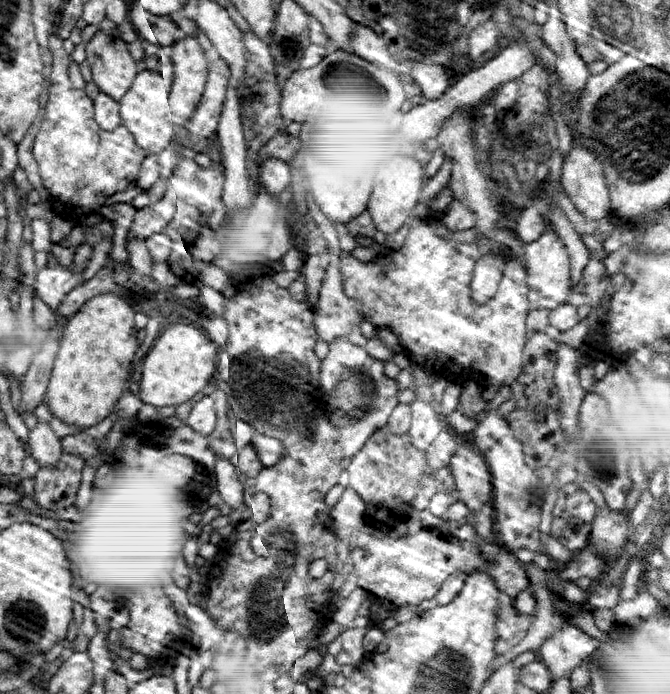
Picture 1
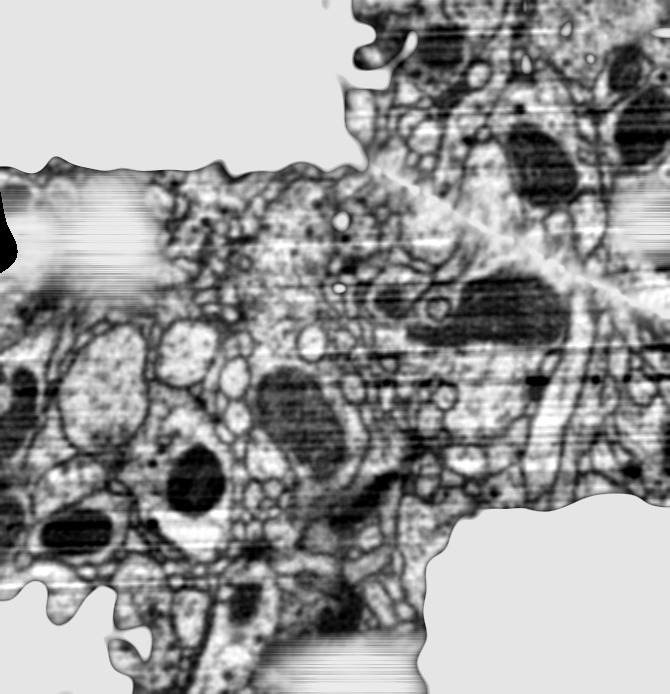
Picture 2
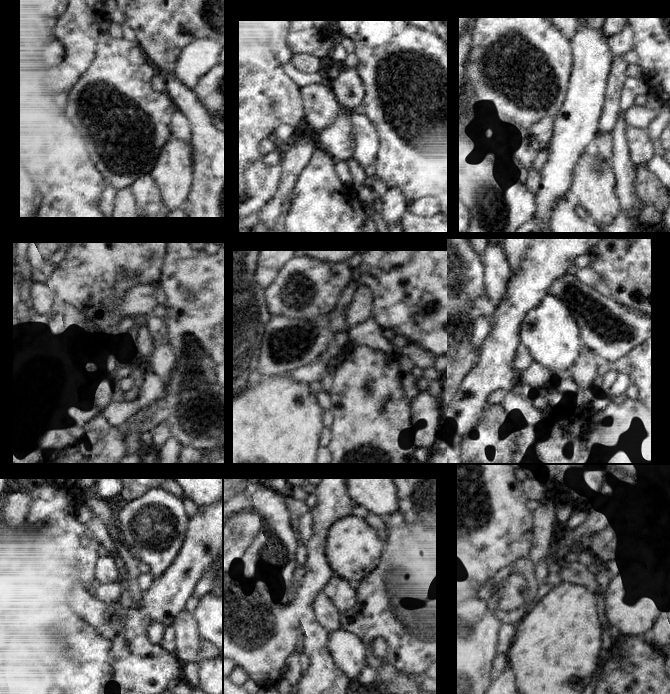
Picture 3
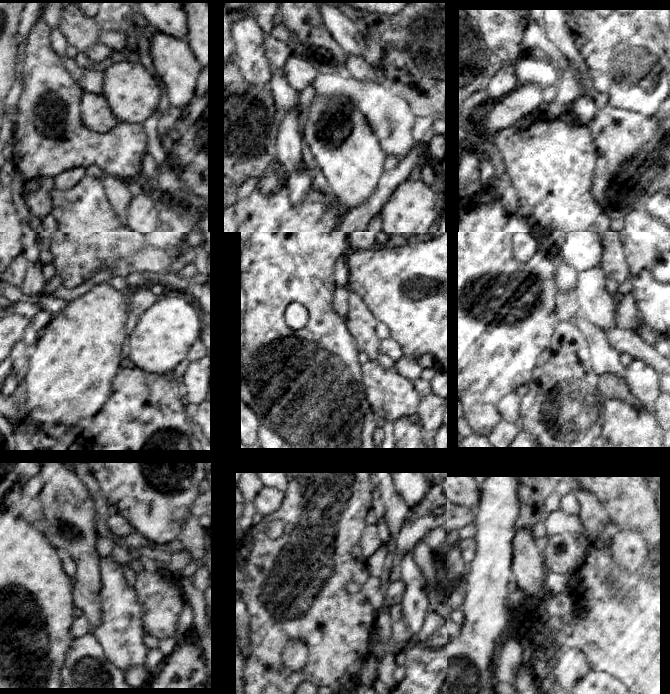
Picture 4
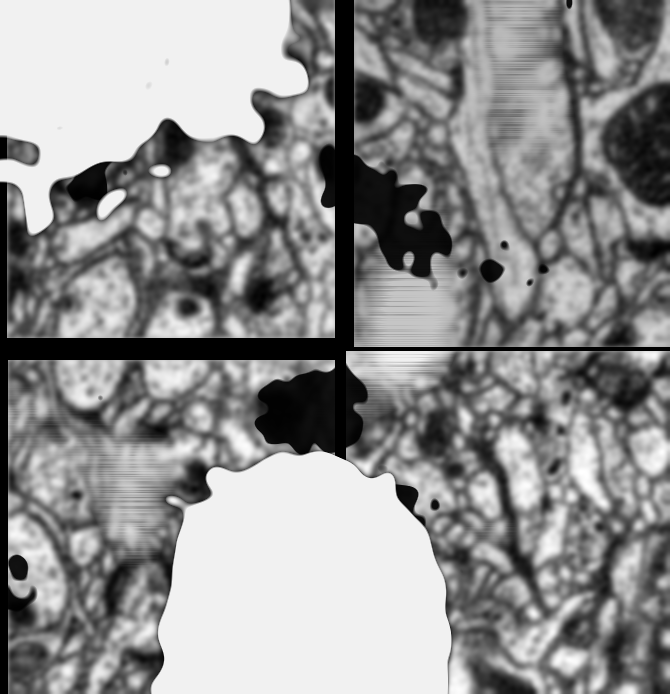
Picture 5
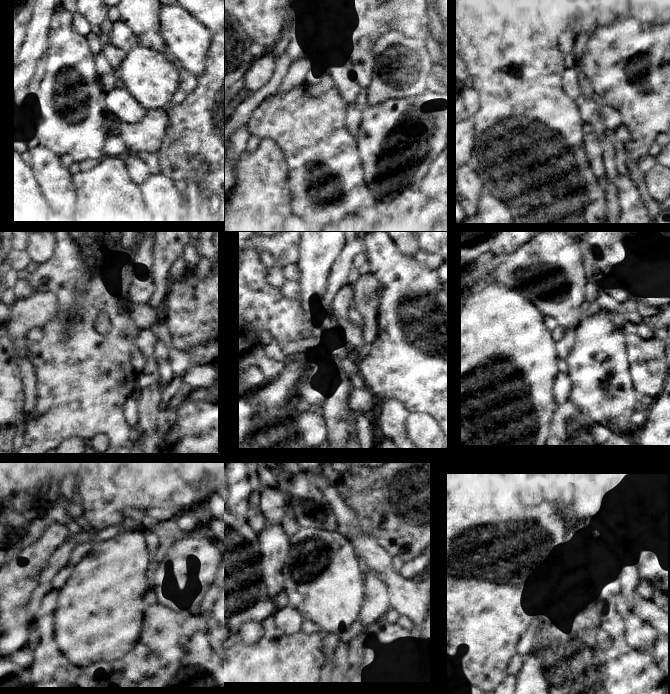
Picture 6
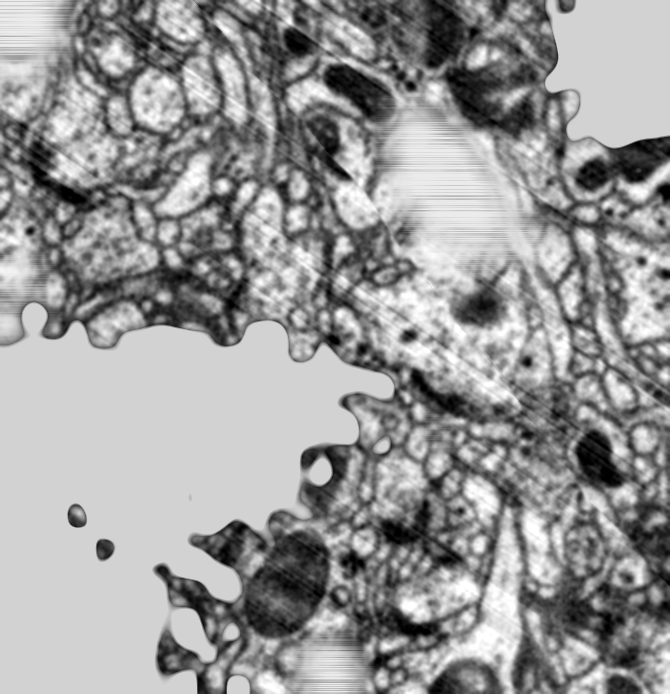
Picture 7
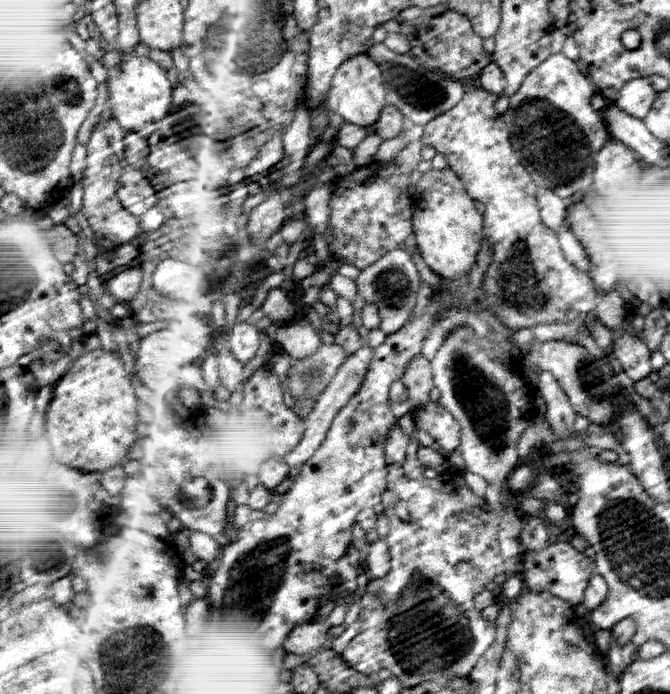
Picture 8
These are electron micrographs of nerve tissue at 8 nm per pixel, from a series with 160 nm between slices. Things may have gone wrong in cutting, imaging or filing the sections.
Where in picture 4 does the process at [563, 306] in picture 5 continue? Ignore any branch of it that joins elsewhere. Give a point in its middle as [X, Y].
[583, 248]

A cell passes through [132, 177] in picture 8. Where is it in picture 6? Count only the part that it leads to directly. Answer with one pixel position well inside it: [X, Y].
[160, 193]

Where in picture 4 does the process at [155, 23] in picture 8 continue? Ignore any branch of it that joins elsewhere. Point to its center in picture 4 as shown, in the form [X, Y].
[175, 61]

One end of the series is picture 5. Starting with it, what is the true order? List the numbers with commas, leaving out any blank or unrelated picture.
5, 1, 7, 4, 6, 2, 3, 8

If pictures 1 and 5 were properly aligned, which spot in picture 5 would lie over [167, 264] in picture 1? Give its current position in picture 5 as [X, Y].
[169, 237]

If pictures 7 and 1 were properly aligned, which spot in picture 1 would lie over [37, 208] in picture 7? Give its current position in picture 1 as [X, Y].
[32, 214]

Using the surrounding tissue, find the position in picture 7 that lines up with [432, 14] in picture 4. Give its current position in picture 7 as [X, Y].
[425, 1]

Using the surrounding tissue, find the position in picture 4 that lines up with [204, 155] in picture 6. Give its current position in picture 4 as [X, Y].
[183, 169]

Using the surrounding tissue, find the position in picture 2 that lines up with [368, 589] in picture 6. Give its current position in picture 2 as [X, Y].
[384, 136]

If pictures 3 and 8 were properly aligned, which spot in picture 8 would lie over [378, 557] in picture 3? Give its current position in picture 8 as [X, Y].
[170, 104]

